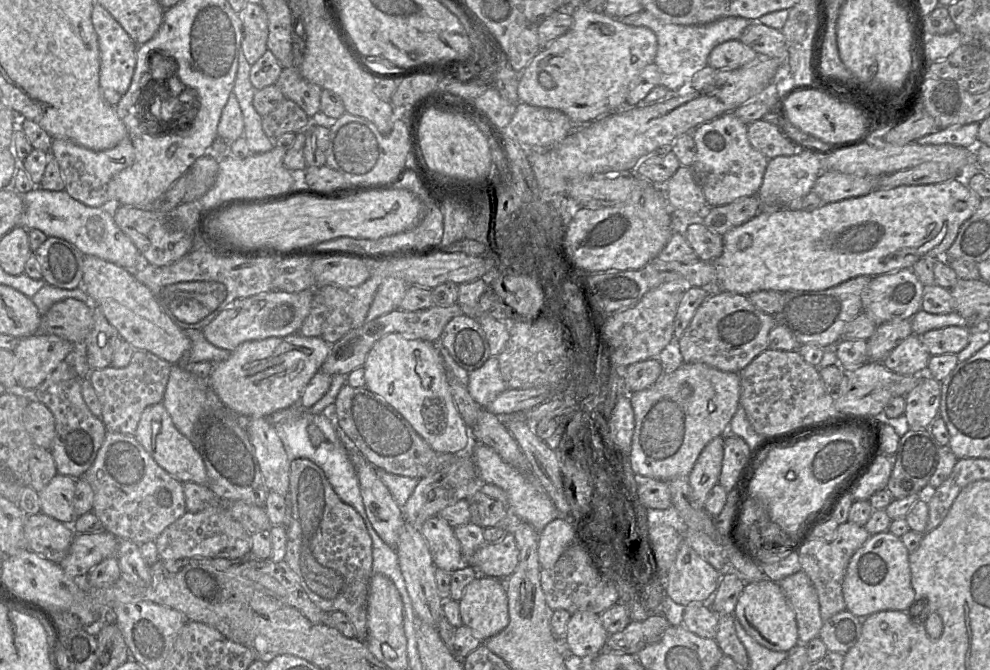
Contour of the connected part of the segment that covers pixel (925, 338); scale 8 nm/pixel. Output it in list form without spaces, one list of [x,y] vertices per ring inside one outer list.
[[[948,326],[930,330],[919,337],[931,356],[956,355],[967,346],[971,332],[969,327]]]

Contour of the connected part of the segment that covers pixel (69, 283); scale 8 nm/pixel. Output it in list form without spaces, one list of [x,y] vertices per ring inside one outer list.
[[[48,237],[33,254],[47,285],[68,290],[82,285],[84,254],[73,244]]]

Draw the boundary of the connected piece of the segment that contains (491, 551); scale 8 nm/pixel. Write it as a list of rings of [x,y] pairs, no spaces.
[[[512,531],[496,543],[485,543],[470,559],[478,574],[507,579],[516,569],[519,550]]]

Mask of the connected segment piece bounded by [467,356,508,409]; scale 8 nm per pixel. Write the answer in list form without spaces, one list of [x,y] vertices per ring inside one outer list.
[[[489,356],[480,368],[469,373],[467,391],[483,409],[506,389],[508,388],[500,371],[498,356]]]

